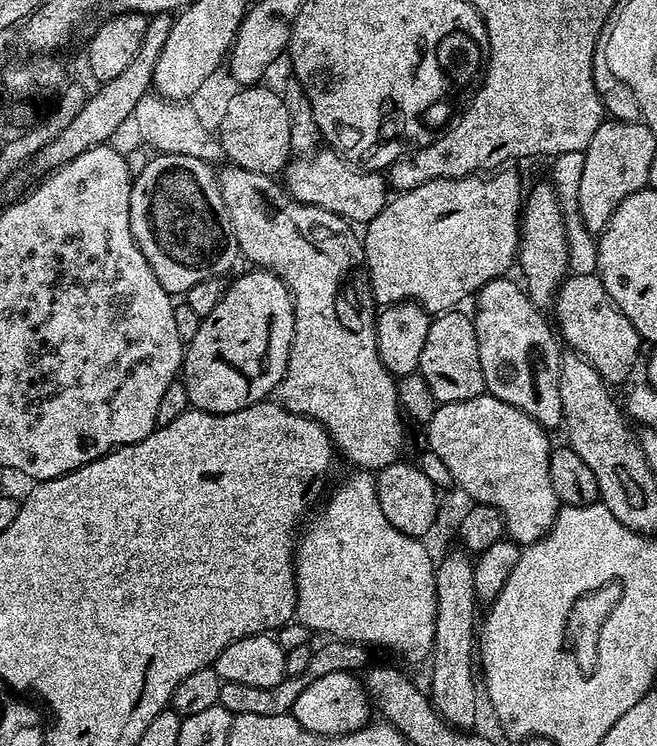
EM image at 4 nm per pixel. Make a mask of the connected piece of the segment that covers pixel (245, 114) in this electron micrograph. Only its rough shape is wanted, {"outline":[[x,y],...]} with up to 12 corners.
{"outline":[[244,86],[218,129],[231,163],[283,173],[289,115],[279,91]]}

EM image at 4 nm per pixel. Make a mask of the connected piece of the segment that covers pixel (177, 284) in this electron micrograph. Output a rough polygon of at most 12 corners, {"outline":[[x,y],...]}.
{"outline":[[161,152],[130,230],[170,293],[223,277],[240,248],[217,169]]}

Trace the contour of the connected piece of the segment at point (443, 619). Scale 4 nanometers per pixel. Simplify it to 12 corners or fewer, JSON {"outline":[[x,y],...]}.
{"outline":[[473,557],[436,570],[430,699],[457,730],[476,724]]}

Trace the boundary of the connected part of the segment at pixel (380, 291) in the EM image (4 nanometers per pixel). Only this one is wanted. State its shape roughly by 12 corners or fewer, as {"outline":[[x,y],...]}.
{"outline":[[525,185],[393,195],[362,232],[377,305],[453,311],[513,271]]}

